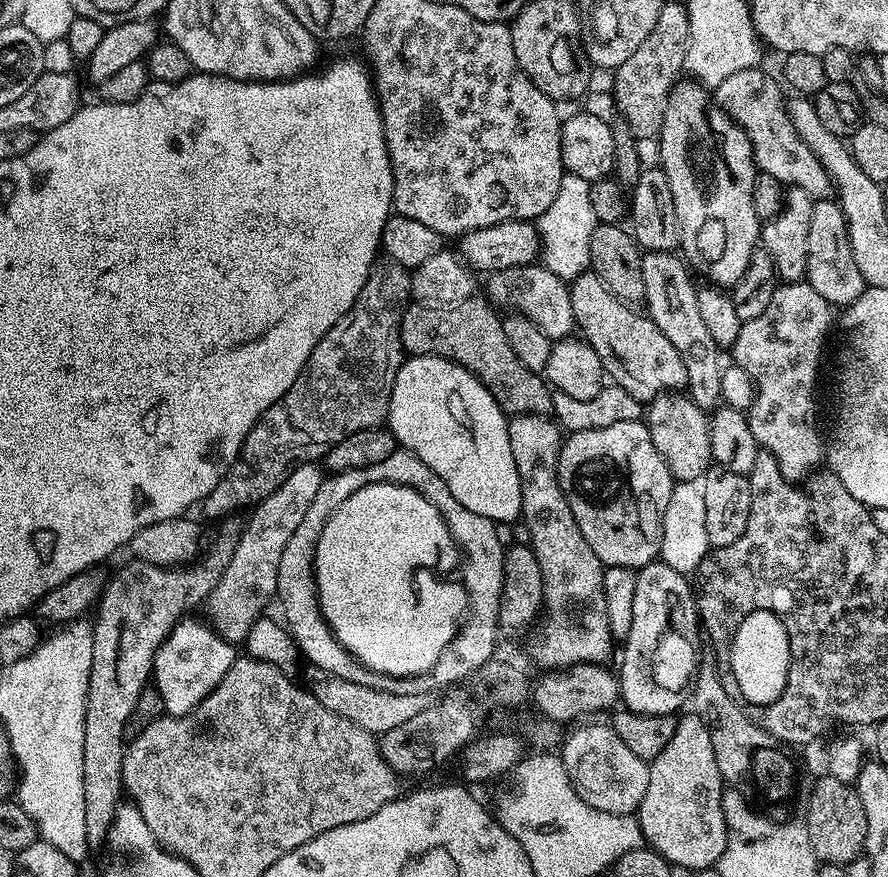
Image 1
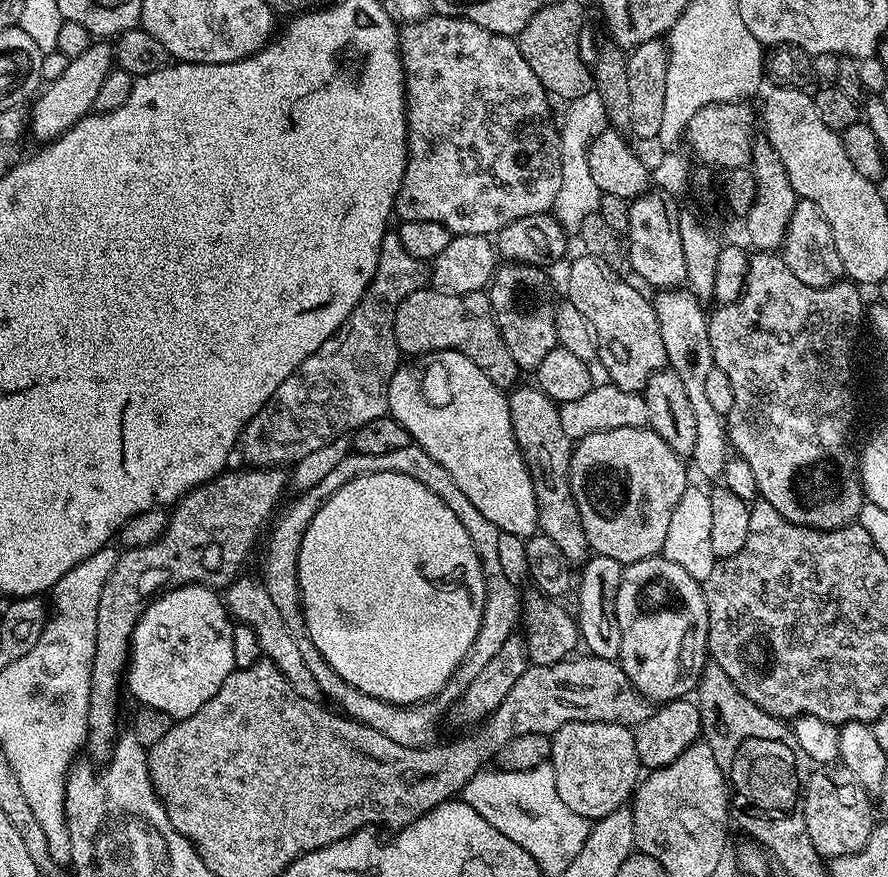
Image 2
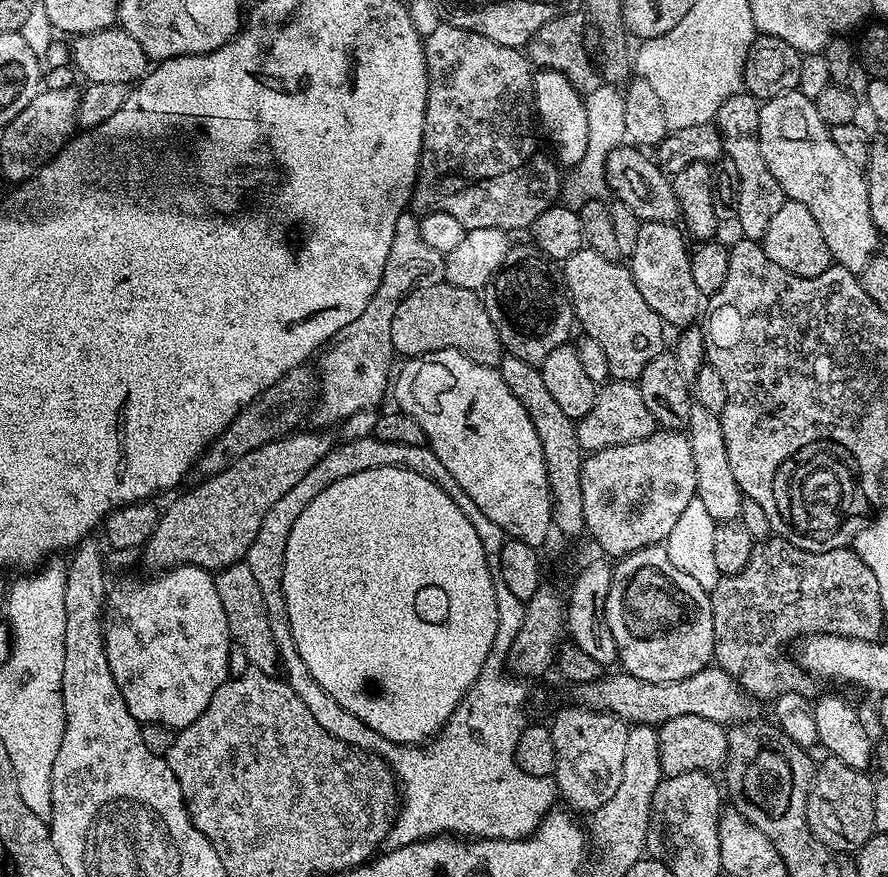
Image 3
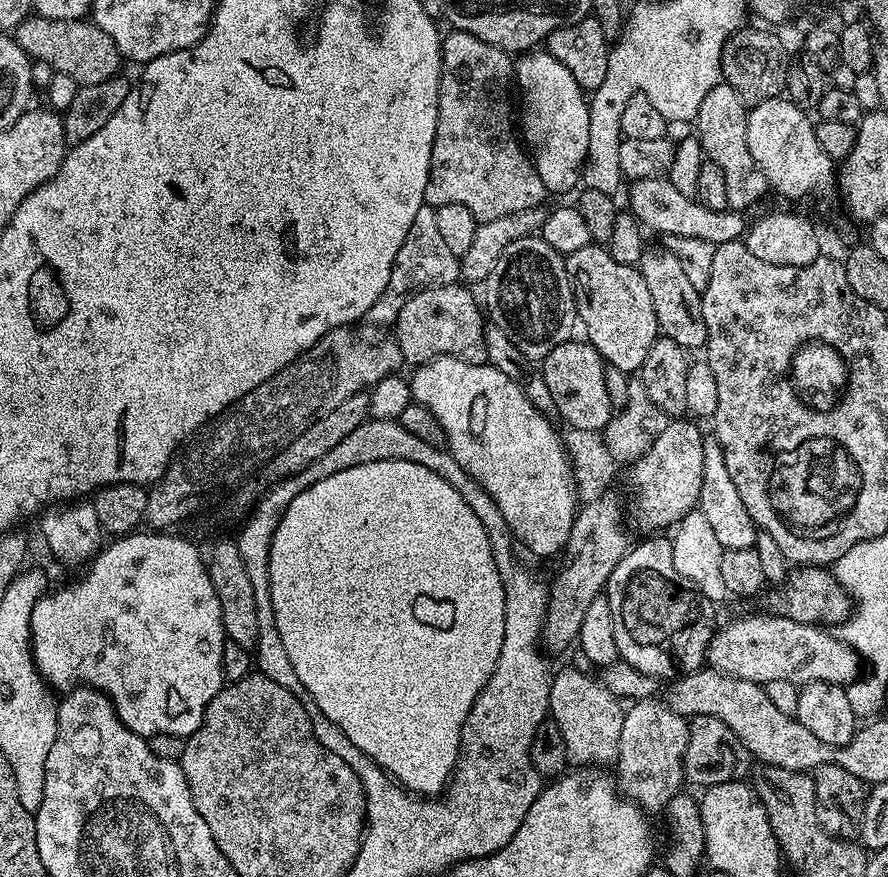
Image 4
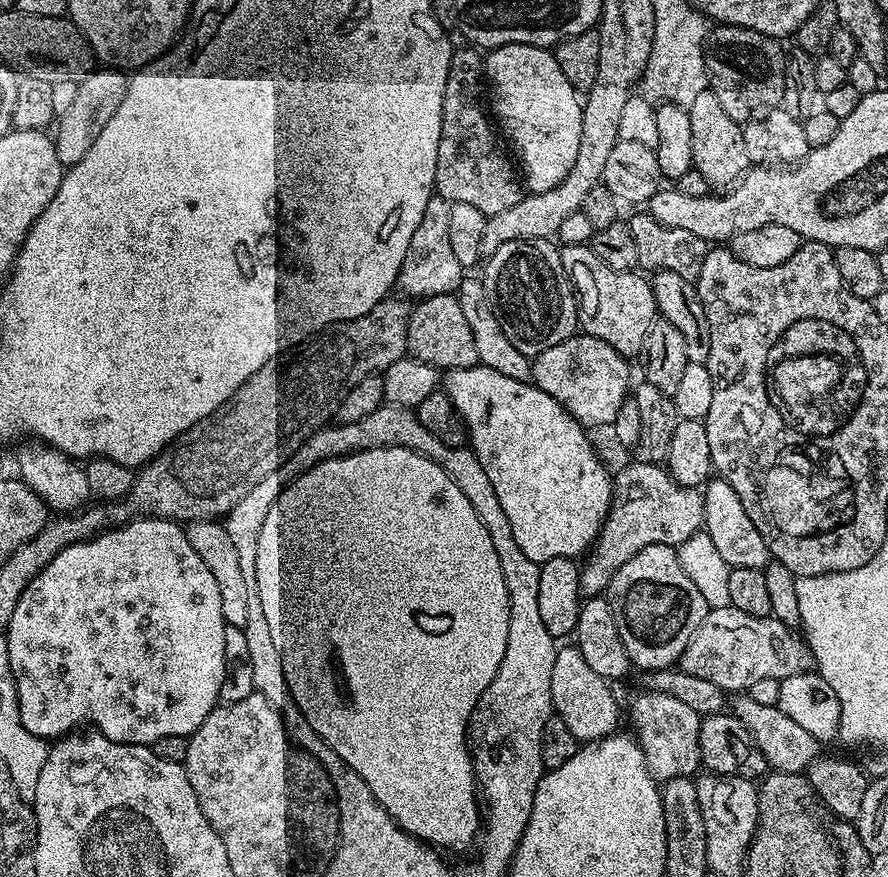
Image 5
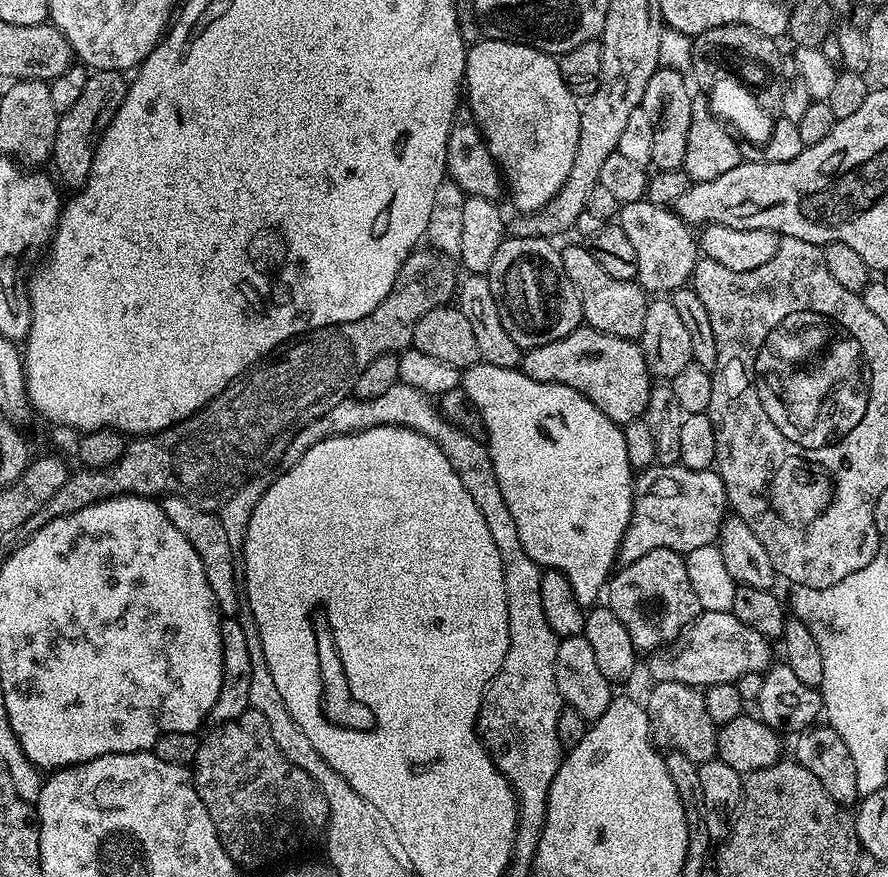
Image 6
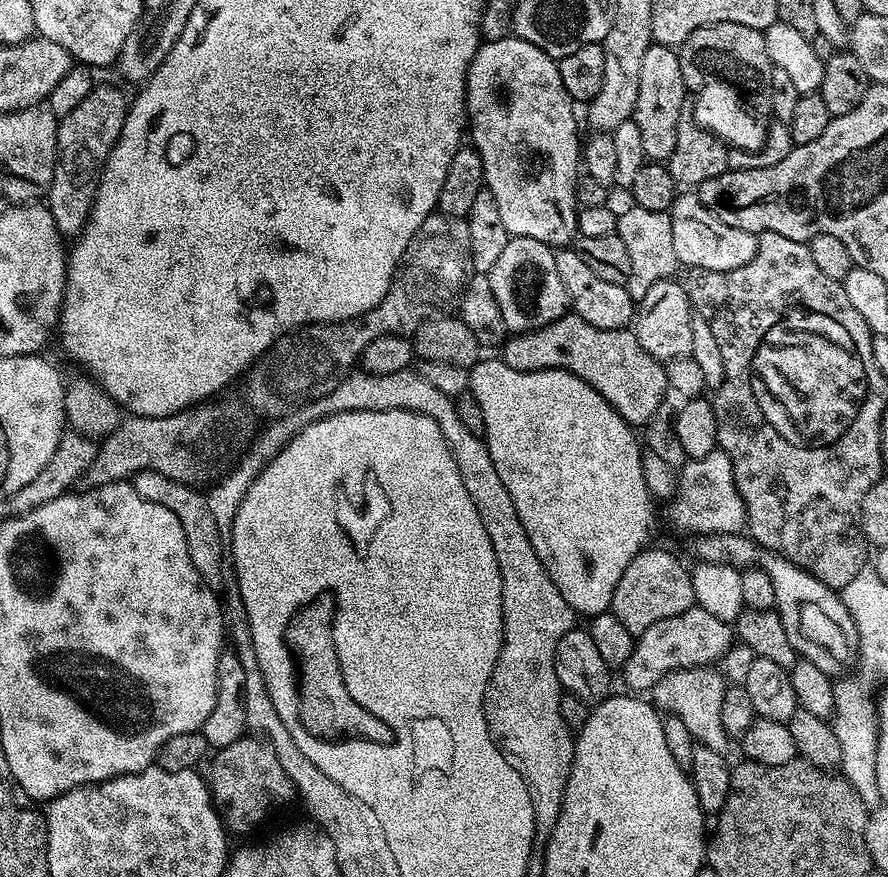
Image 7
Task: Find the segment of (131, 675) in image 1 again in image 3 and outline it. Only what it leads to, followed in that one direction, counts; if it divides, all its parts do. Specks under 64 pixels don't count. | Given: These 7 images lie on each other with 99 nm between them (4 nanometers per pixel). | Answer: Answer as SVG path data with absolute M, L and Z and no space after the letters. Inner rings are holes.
M296 430L278 440L271 440L258 450L250 450L250 454L239 456L221 472L201 479L201 484L194 485L189 492L184 492L177 500L170 501L168 509L165 507L161 511L158 526L154 526L154 534L150 534L147 544L142 549L145 566L156 568L152 570L167 570L192 564L195 567L219 570L231 564L241 563L250 550L250 542L254 542L254 537L258 535L262 518L266 518L274 502L278 502L282 494L288 493L315 464L322 462L322 458L326 458L326 454L334 447L334 436L332 440L331 434L328 433L331 431L300 431Z

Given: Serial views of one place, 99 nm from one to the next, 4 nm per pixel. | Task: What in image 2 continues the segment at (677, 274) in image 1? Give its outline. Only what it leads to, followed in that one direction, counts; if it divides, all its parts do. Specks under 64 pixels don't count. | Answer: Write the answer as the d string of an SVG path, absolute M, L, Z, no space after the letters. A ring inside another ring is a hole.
M683 287L660 290L655 295L654 307L662 334L662 346L666 346L667 367L678 374L678 378L682 378L682 386L686 386L686 394L690 398L690 407L694 409L696 441L690 457L690 464L693 464L691 467L696 467L706 479L719 481L724 475L726 462L730 459L730 445L725 417L714 410L706 395L706 378L714 367L708 333L709 313L704 312L700 305L703 303L695 294Z

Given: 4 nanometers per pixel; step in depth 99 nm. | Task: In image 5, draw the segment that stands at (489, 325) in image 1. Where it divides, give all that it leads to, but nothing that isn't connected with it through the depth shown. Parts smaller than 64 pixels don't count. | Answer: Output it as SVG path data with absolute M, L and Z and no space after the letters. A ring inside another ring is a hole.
M452 294L425 296L408 314L408 352L416 360L432 364L438 370L475 368L480 364L474 347L474 330L462 314L459 299Z

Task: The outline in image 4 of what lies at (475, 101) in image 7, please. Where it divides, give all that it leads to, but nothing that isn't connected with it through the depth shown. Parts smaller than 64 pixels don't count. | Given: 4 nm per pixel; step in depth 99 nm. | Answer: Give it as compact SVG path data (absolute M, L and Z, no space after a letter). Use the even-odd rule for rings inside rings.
M546 50L529 51L515 61L514 84L517 89L520 87L518 120L522 125L522 140L536 165L538 178L542 178L549 193L570 191L581 183L584 160L588 156L589 97L574 82L574 74Z

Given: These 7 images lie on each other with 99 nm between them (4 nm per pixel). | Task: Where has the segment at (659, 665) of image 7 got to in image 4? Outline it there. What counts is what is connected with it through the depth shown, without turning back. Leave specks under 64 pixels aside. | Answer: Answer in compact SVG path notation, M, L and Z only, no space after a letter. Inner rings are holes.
M783 614L776 616L744 616L712 633L706 657L707 667L725 672L734 678L761 686L773 681L796 685L830 682L847 686L861 675L862 658L856 649L845 644L839 635L815 624L799 624Z

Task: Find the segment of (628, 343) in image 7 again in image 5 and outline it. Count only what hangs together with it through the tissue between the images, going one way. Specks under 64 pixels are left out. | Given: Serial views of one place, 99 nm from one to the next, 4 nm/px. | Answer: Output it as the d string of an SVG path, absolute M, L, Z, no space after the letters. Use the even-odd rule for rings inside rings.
M573 334L558 342L558 346L550 346L550 350L542 350L536 355L532 360L531 383L550 394L550 398L557 400L585 429L607 429L614 418L618 418L622 402L630 396L628 364L610 342L587 334Z

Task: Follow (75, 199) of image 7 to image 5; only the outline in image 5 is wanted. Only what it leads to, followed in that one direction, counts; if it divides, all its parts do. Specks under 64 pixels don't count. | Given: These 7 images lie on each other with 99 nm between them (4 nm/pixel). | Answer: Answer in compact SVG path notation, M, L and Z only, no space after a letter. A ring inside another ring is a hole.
M115 66L100 67L104 68L98 69L97 72L85 71L85 76L79 77L78 91L72 105L55 121L56 153L60 163L65 166L77 164L82 162L82 158L86 158L86 150L94 146L94 138L102 134L106 122L110 122L110 117L114 115L114 110L118 110L118 106L122 106L122 98L126 98L128 76Z

